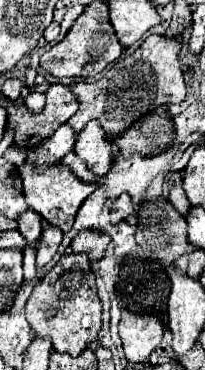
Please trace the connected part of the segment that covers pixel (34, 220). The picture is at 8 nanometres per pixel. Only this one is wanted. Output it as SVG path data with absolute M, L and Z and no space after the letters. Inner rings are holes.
M26 210L22 216L18 216L18 232L28 240L28 242L36 242L42 234L42 224L40 224L40 216L34 210Z

